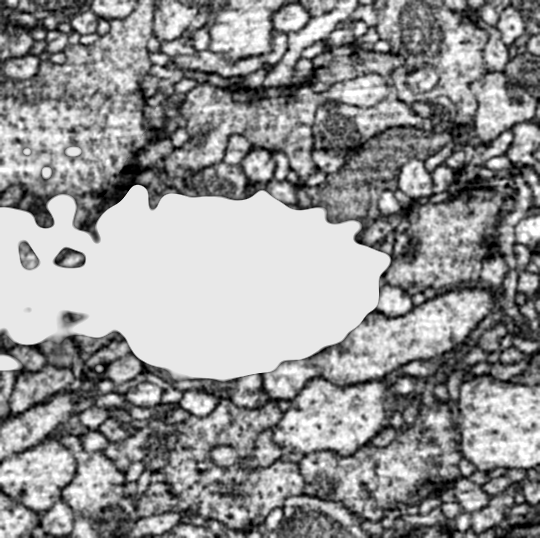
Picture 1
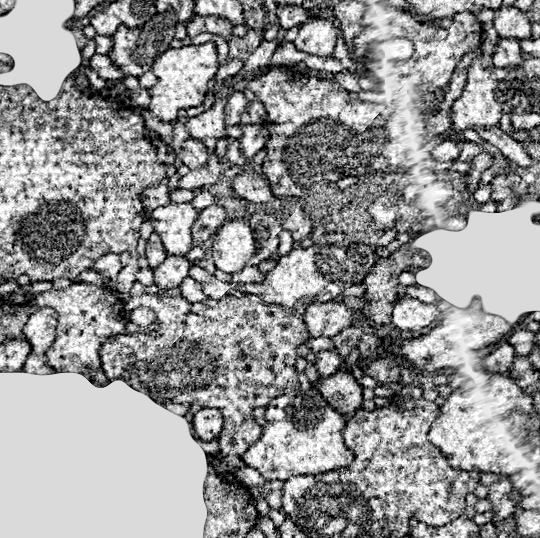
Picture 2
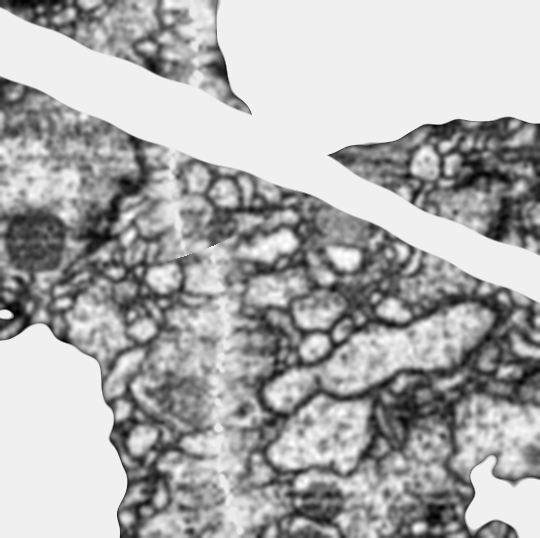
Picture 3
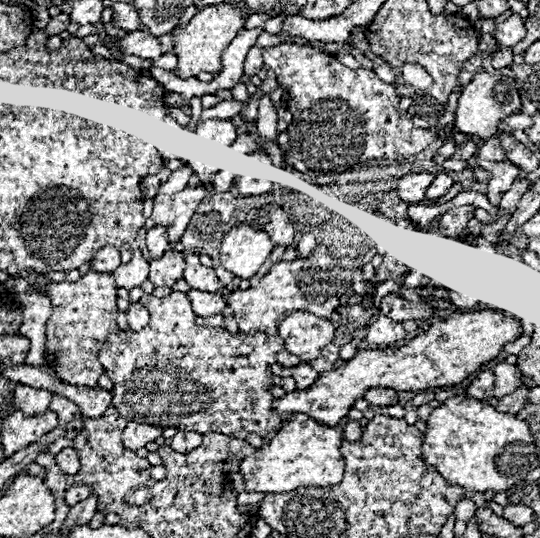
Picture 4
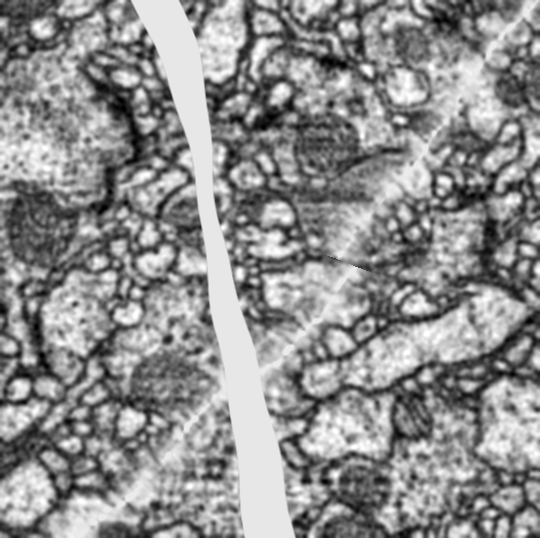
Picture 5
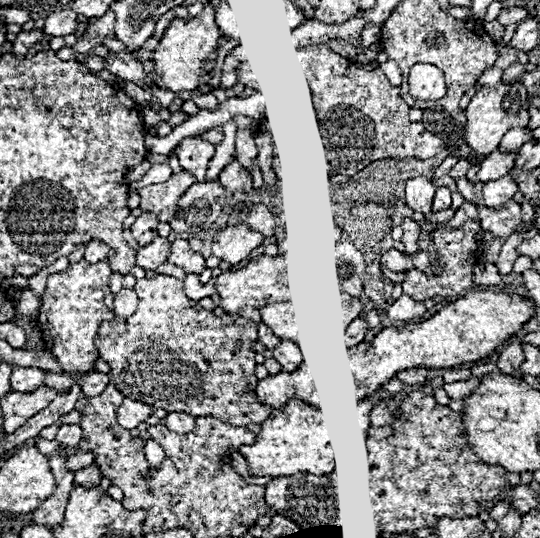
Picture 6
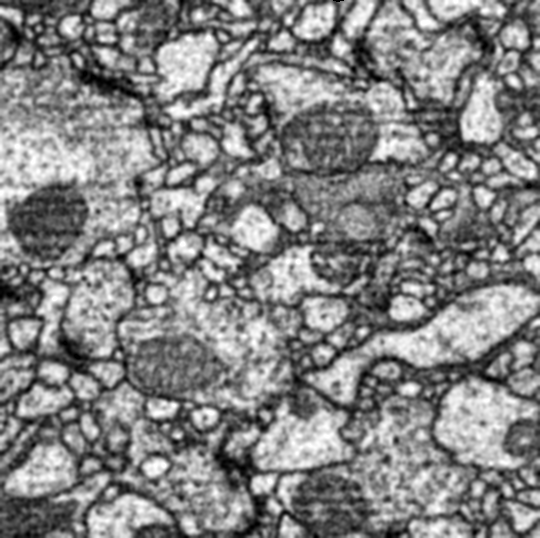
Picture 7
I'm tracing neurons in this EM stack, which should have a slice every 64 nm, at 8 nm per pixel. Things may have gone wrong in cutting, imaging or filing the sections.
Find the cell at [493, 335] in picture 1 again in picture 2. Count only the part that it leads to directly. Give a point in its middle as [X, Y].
[501, 362]

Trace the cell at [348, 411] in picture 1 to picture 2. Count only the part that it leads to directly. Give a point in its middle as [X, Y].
[303, 437]

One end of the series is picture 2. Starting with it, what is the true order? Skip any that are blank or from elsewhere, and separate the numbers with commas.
2, 7, 4, 6, 5, 3, 1

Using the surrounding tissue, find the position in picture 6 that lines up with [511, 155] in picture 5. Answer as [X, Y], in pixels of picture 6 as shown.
[507, 166]

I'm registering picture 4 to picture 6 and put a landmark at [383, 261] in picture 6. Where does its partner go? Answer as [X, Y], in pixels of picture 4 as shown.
[361, 278]

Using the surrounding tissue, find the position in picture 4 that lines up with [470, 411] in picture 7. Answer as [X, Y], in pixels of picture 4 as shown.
[456, 432]

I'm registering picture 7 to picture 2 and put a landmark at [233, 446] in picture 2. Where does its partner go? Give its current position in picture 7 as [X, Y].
[230, 442]

